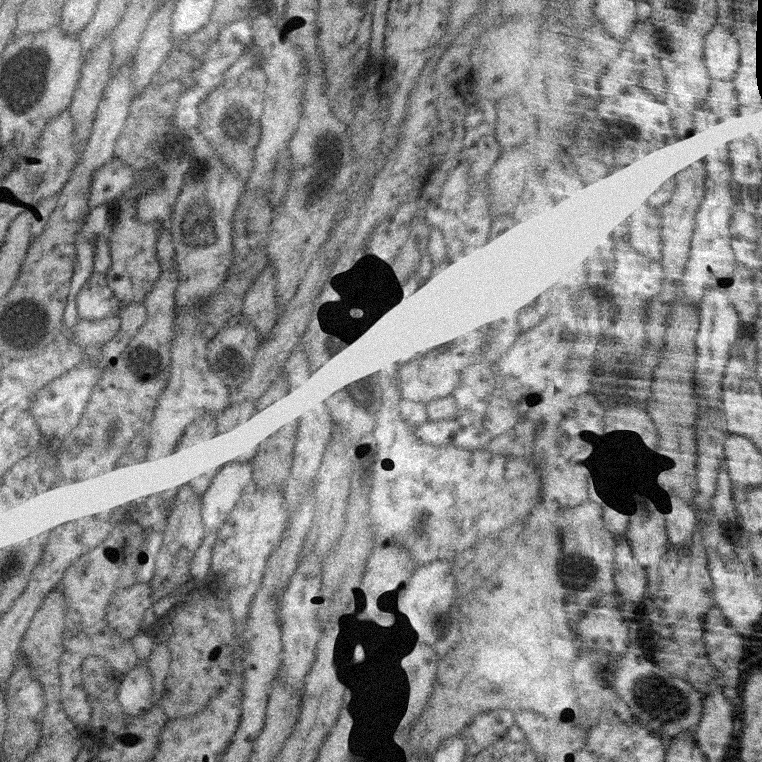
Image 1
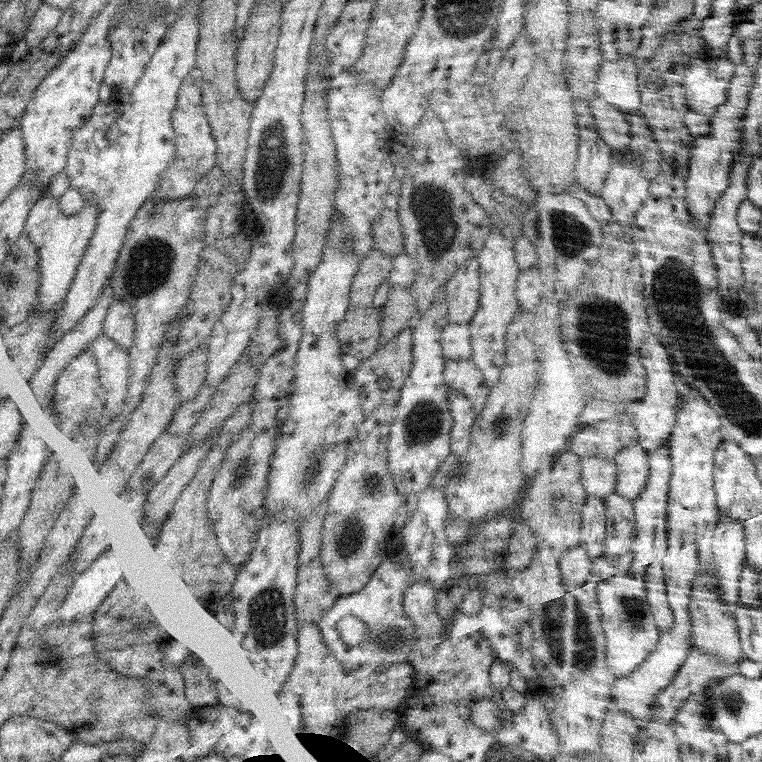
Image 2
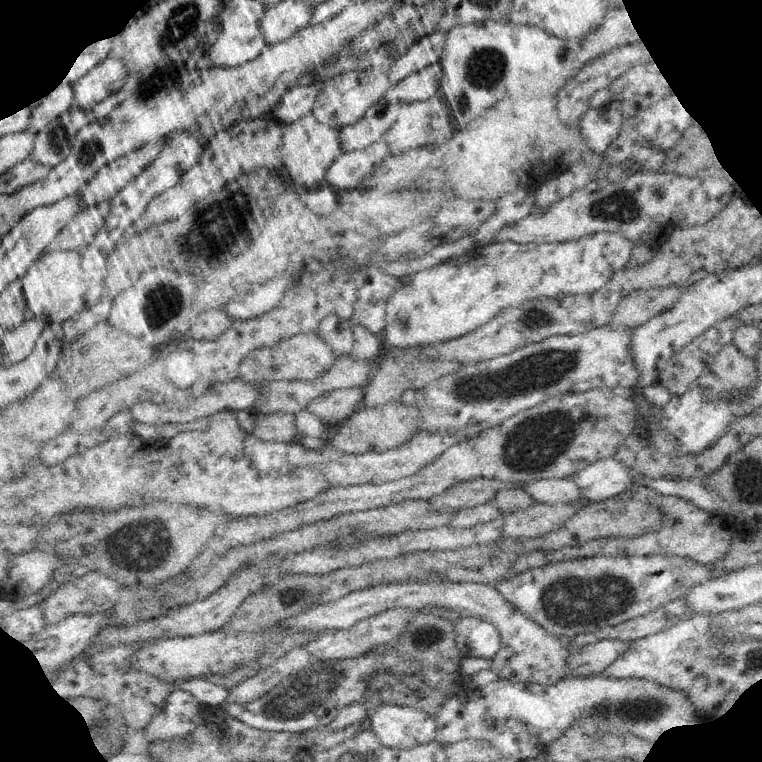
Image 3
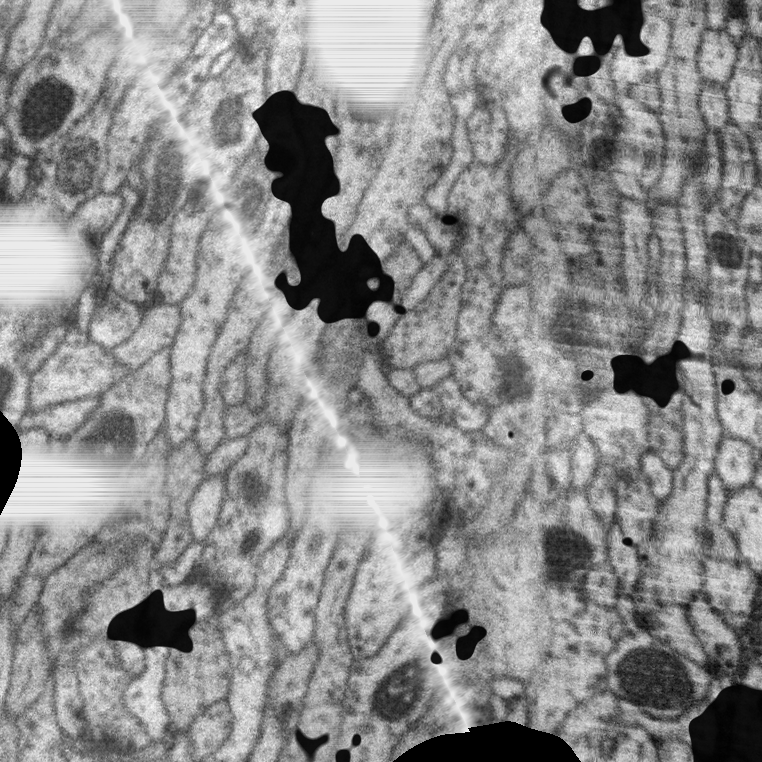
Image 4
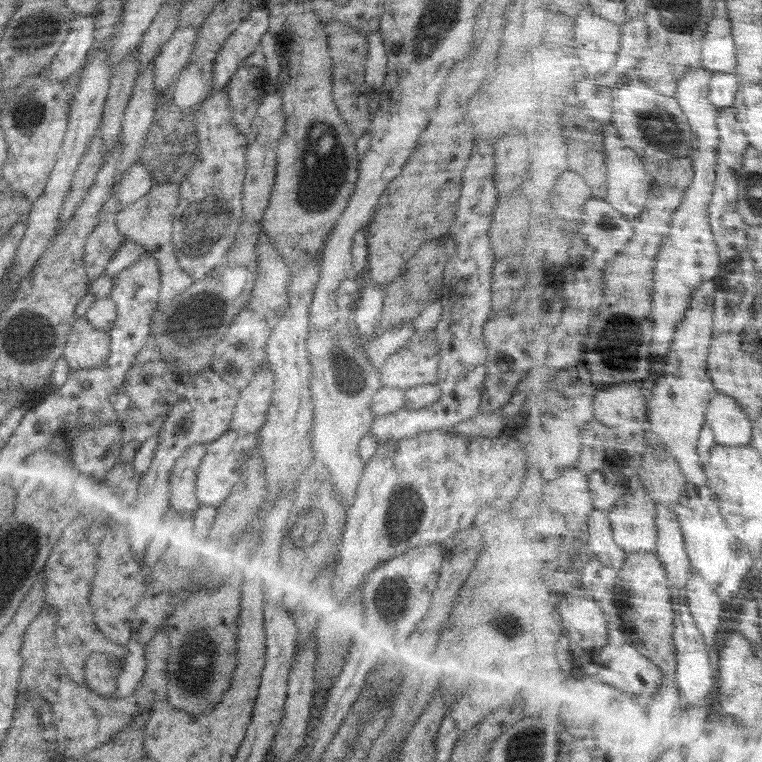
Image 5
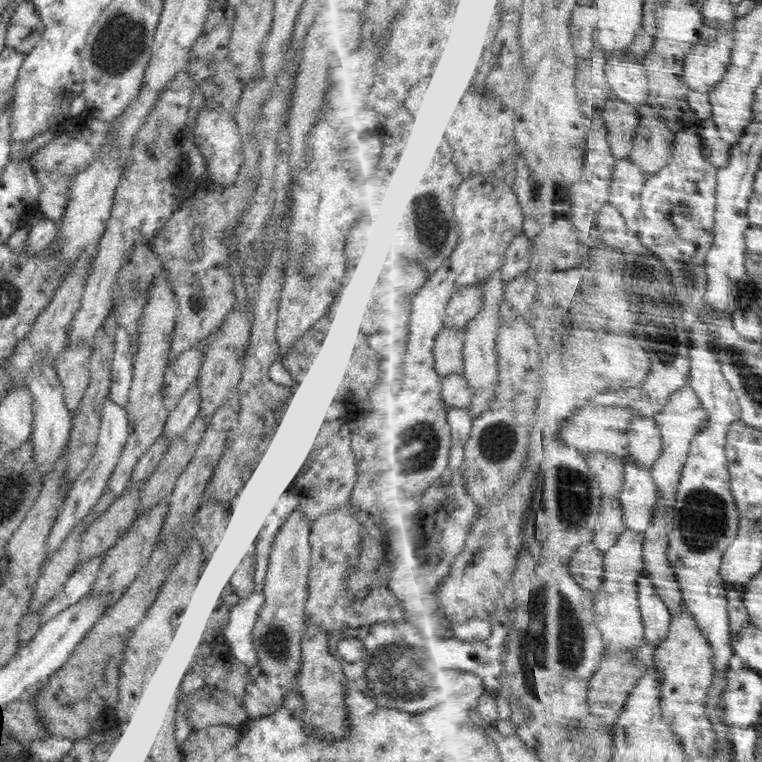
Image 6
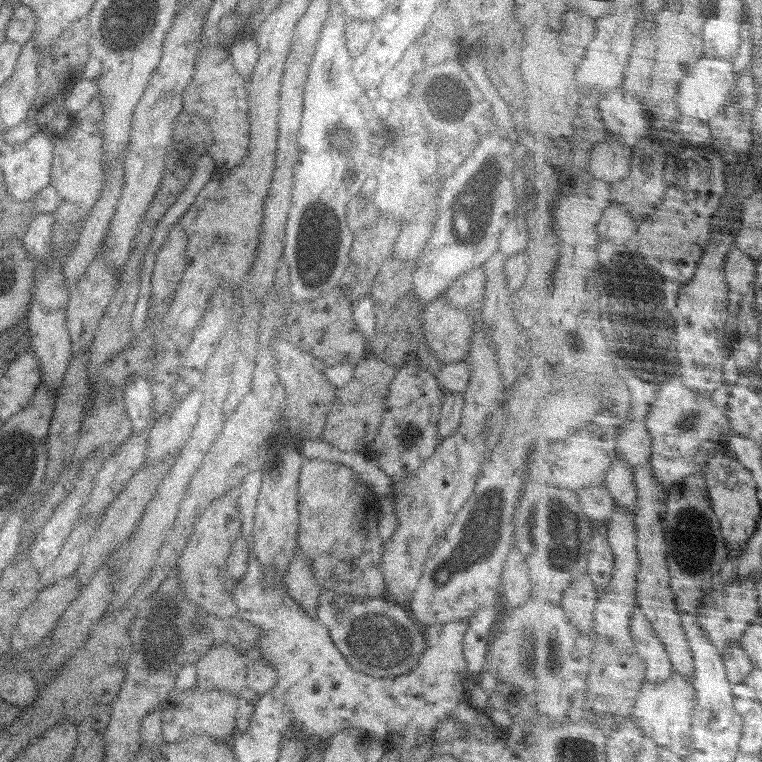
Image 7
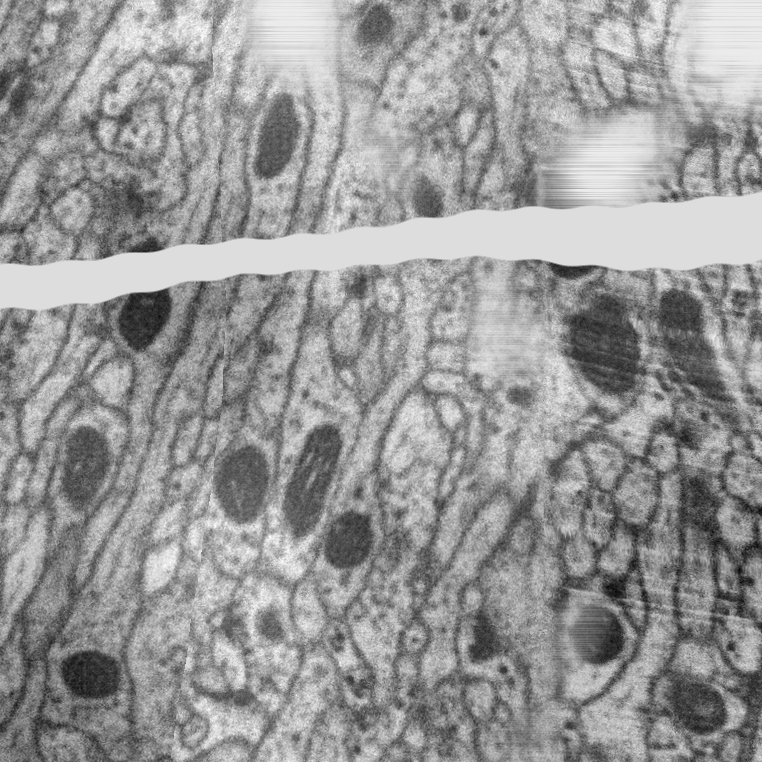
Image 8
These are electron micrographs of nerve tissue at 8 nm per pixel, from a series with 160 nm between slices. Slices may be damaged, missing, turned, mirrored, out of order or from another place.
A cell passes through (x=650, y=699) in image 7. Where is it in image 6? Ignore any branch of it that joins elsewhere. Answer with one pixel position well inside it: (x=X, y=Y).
(x=687, y=665)

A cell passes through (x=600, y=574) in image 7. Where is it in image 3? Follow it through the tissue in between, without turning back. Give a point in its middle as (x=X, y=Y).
(x=378, y=116)

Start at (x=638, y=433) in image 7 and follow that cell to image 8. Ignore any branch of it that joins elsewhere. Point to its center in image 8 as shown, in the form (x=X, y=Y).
(x=638, y=497)

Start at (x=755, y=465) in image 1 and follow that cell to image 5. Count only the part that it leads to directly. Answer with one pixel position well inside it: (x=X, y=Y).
(x=733, y=426)

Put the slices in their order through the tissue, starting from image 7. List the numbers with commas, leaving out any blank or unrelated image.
7, 6, 2, 8, 3, 4, 1, 5

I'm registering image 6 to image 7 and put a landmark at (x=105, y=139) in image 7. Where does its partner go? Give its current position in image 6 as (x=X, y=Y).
(x=92, y=157)

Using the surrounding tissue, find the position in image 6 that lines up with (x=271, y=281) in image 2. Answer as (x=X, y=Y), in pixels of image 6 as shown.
(x=244, y=310)

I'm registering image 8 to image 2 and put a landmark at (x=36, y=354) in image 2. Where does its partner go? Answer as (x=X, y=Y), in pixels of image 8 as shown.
(x=43, y=394)

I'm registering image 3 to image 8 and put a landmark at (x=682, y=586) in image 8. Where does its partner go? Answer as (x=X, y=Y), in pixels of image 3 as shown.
(x=389, y=20)

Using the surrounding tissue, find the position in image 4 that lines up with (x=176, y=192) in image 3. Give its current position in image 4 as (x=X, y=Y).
(x=647, y=303)

